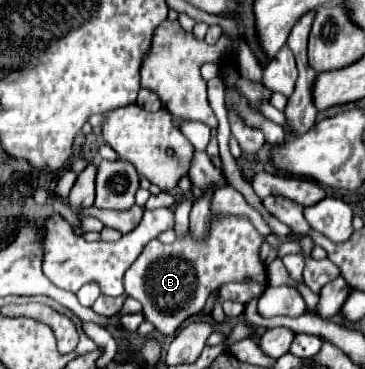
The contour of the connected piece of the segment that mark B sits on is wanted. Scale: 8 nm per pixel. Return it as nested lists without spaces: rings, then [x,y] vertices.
[[[228,216],[220,220],[220,224],[212,224],[208,240],[202,242],[192,240],[190,234],[186,234],[184,238],[172,244],[162,244],[158,240],[152,240],[144,246],[136,262],[126,270],[124,290],[128,296],[136,298],[144,306],[144,318],[150,320],[158,332],[174,334],[176,328],[190,316],[190,312],[198,312],[198,306],[206,304],[206,288],[216,288],[222,282],[248,282],[248,280],[254,280],[264,288],[268,286],[266,264],[260,258],[260,246],[262,246],[262,236],[256,232],[256,228],[252,228],[252,224],[248,224],[248,220],[244,220],[244,216],[242,218]]]

